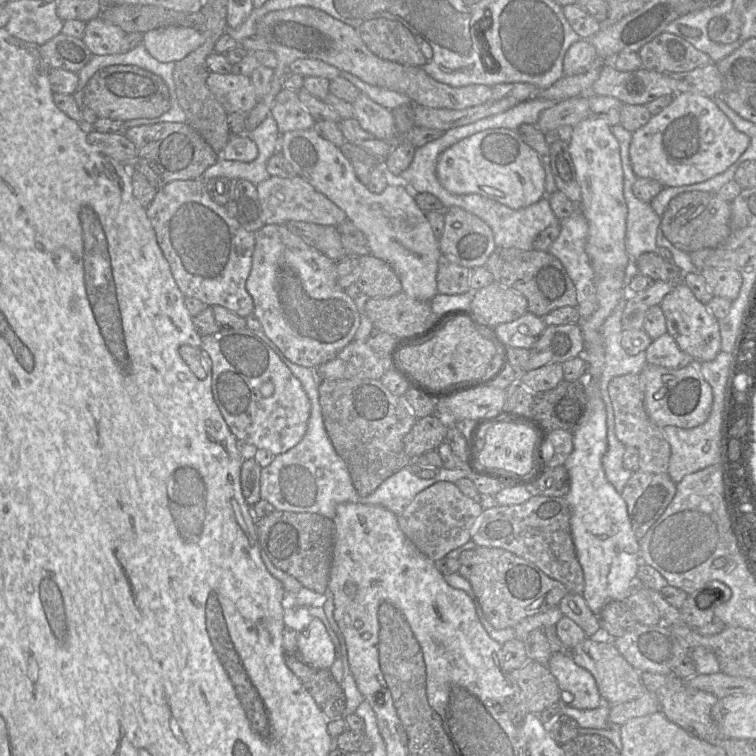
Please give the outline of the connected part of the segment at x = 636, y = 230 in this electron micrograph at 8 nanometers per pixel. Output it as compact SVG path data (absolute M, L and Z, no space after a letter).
M620 124L611 127L611 131L620 145L624 198L628 207L625 248L630 258L636 260L644 253L656 252L658 248L656 237L662 217L656 214L650 203L639 200L633 193L633 186L638 178L633 171L629 157L633 132L628 131Z

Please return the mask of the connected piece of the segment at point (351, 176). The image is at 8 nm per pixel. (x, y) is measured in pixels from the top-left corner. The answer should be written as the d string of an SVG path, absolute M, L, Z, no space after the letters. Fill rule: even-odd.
M294 130L280 136L279 151L292 164L298 176L325 195L330 201L345 212L349 219L365 235L369 252L374 257L383 260L395 271L402 285L402 291L411 298L430 301L437 293L437 269L441 252L438 240L424 212L401 185L388 185L383 192L375 194L369 191L356 176L352 162L348 160L330 141L320 137L314 130Z

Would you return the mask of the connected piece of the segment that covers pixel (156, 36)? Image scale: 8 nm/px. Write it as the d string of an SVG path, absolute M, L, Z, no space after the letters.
M166 26L144 33L143 44L159 62L176 62L203 43L203 34L191 27Z

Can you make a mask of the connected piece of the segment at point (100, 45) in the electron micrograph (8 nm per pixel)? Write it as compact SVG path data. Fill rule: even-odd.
M97 16L86 23L82 41L94 55L120 54L125 35L120 27Z

